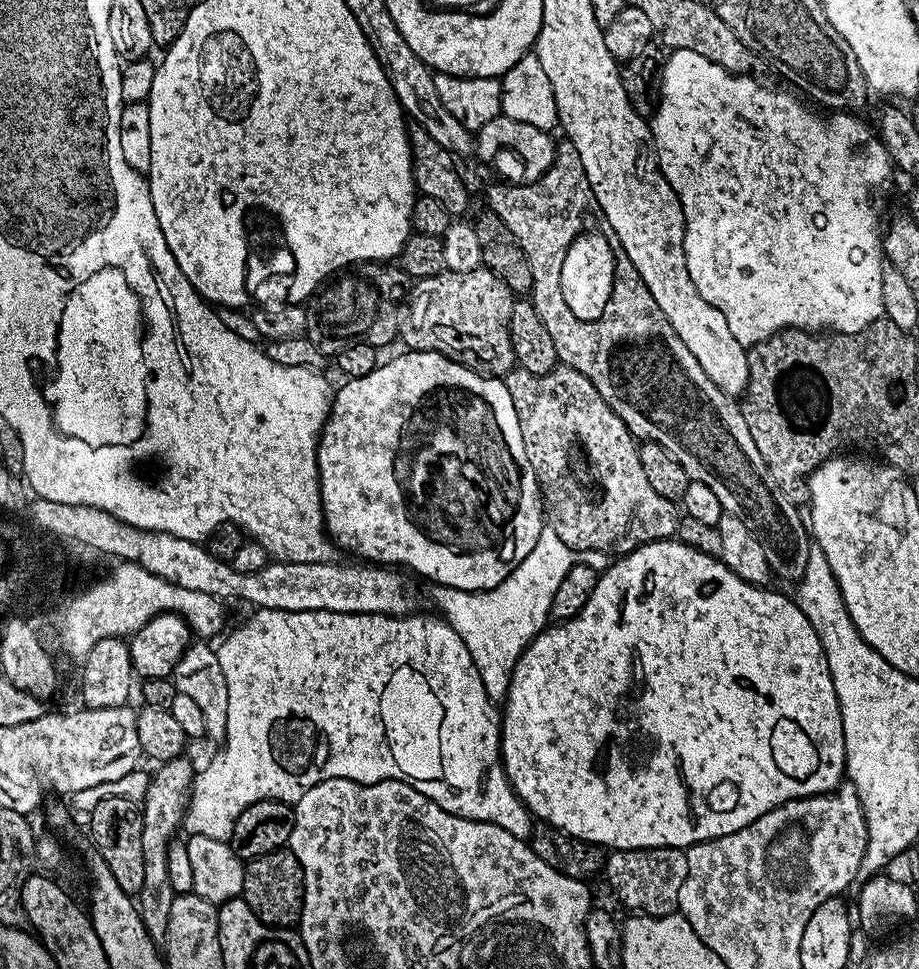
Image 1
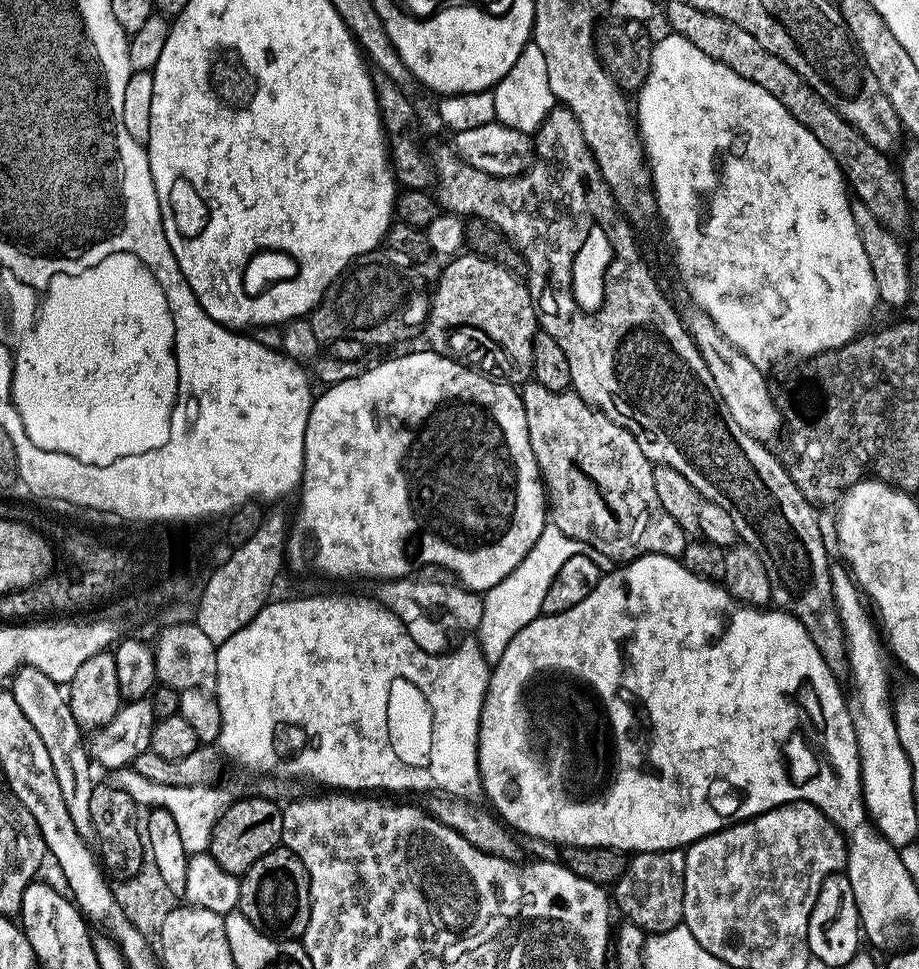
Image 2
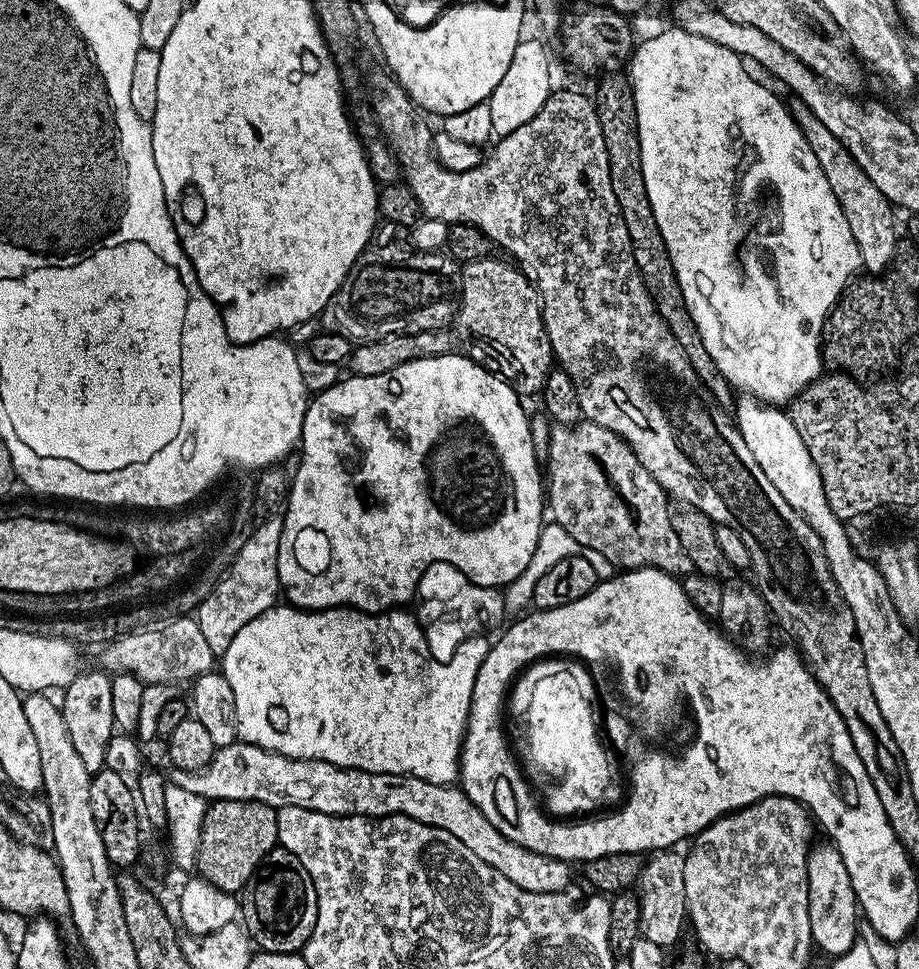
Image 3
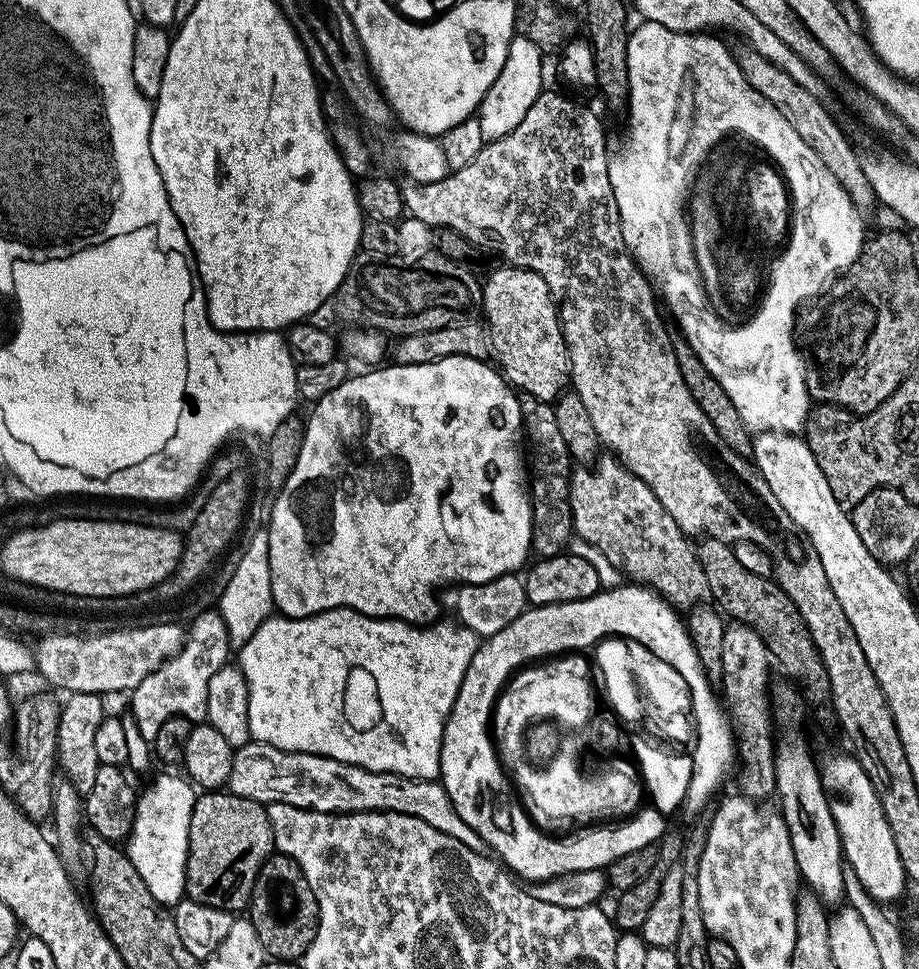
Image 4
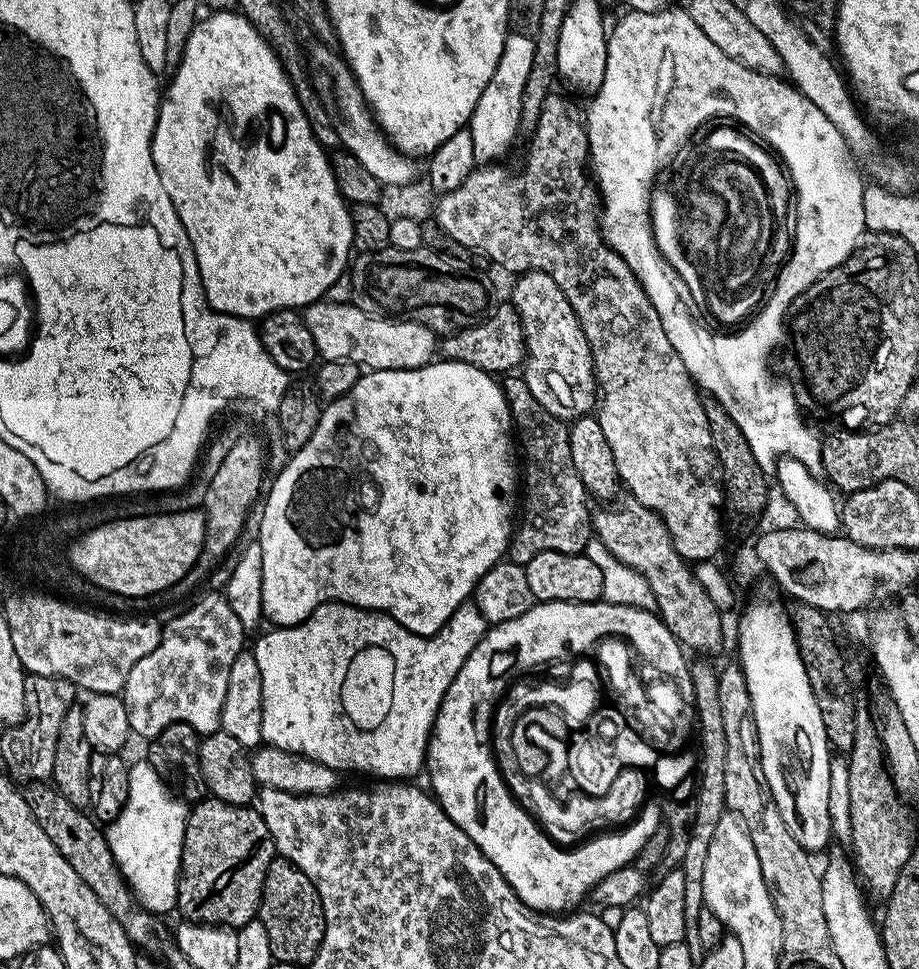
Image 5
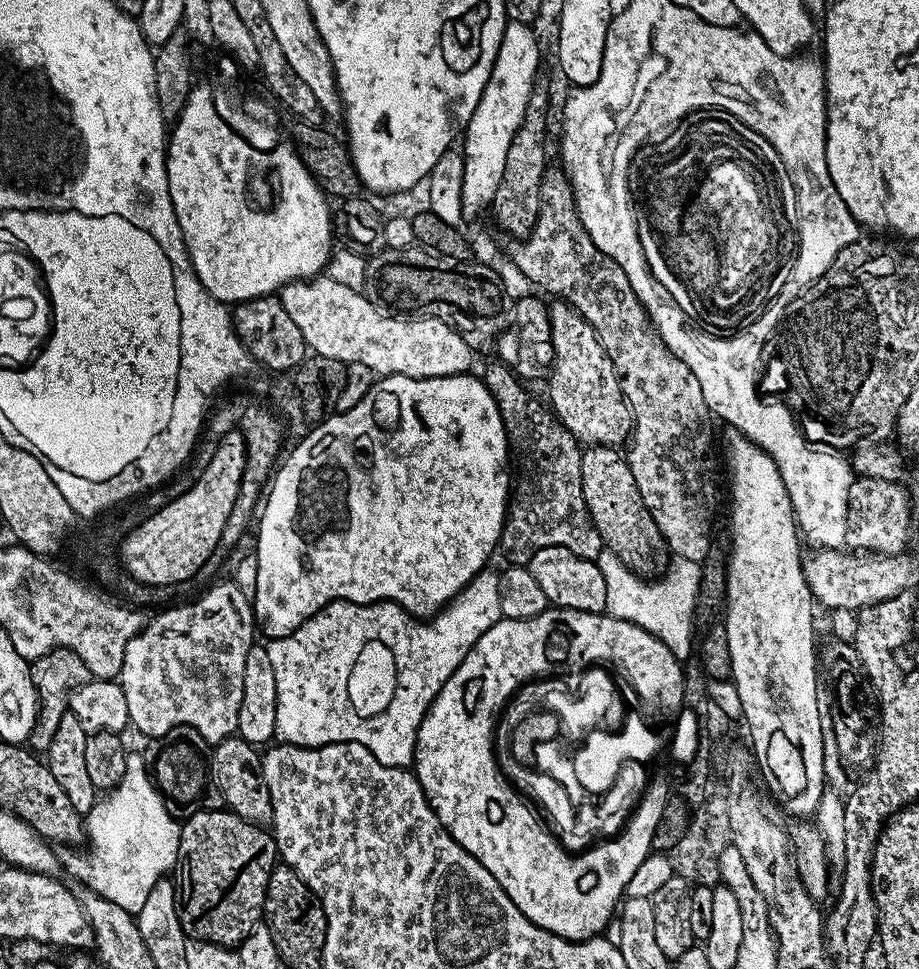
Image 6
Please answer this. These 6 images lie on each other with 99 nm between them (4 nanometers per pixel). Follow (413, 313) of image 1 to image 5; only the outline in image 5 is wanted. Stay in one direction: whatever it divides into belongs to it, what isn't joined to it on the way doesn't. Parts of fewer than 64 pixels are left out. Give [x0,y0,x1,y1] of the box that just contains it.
[510,271,598,422]

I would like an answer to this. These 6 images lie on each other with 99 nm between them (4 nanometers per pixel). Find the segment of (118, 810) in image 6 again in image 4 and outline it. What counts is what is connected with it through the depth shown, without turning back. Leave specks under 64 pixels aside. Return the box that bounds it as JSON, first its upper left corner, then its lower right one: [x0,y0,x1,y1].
[126,776,194,906]

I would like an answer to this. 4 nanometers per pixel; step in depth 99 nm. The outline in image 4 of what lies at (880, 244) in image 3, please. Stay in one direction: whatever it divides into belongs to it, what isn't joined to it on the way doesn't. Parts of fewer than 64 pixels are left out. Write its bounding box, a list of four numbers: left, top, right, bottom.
[734,46,876,210]

